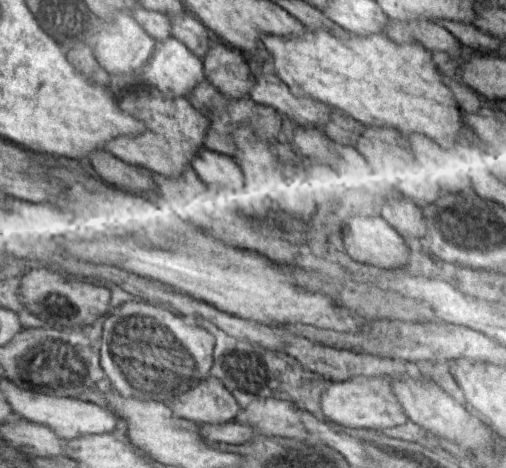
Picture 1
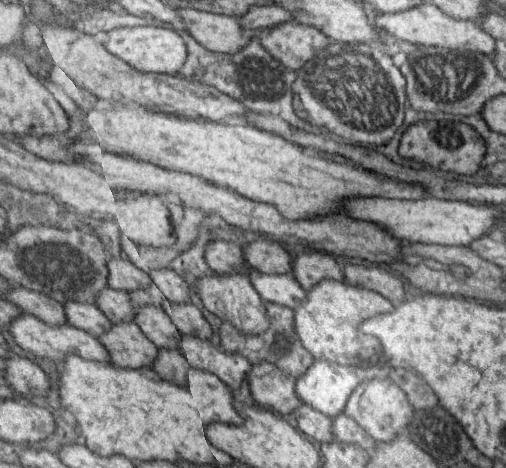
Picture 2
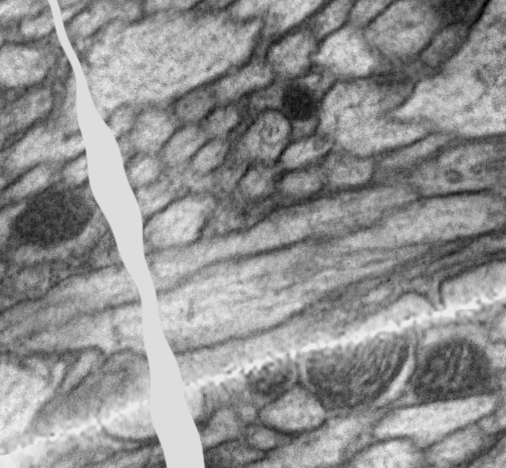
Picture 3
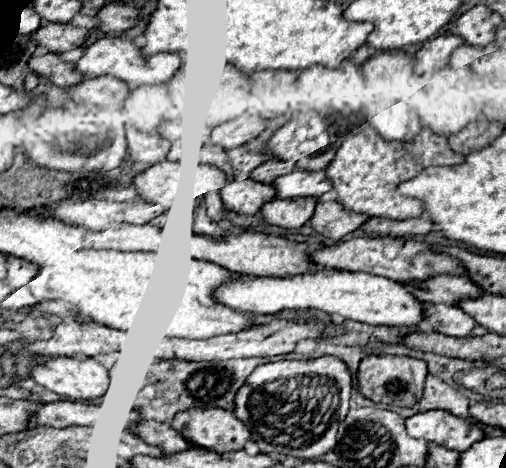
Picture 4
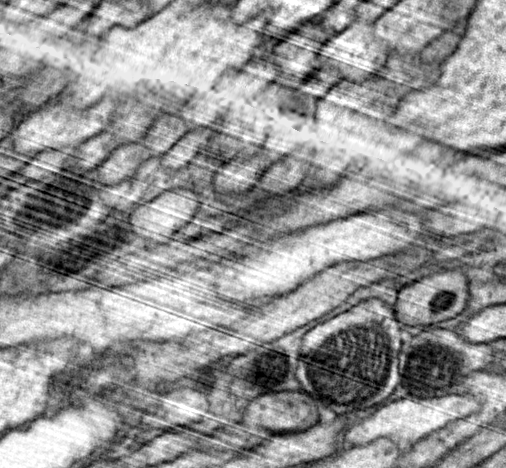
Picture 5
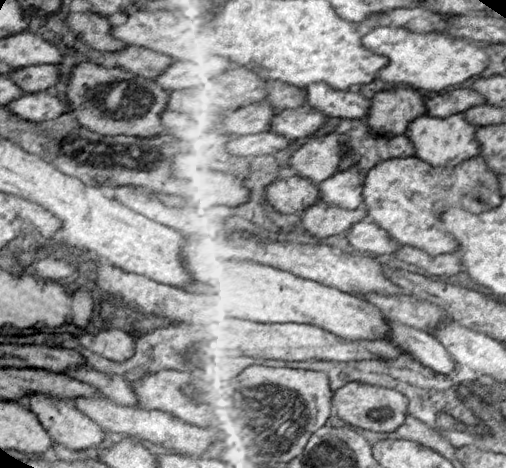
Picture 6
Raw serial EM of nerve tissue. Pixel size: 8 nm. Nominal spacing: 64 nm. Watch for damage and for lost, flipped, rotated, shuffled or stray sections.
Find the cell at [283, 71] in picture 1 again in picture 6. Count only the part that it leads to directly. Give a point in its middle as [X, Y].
[299, 42]

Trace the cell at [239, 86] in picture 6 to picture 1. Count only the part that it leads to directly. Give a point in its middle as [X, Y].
[390, 155]

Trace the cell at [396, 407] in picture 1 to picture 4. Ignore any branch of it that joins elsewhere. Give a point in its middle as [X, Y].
[73, 379]

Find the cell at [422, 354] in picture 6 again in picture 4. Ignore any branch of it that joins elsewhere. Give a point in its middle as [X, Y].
[451, 321]

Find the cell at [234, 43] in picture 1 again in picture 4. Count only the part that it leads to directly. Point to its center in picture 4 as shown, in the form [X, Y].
[399, 17]

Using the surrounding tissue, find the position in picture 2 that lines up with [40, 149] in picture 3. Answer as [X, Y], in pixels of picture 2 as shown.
[52, 344]

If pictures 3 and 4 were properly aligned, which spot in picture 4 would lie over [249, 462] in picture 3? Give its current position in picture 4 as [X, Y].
[151, 457]

